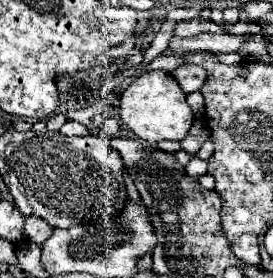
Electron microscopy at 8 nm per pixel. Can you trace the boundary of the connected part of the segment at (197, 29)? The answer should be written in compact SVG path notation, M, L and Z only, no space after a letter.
M194 18L194 20L182 20L174 24L174 36L178 38L188 38L188 36L196 36L202 32L216 32L222 34L224 28L212 20L202 20L202 18Z

